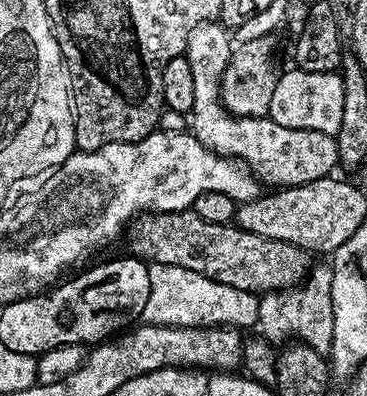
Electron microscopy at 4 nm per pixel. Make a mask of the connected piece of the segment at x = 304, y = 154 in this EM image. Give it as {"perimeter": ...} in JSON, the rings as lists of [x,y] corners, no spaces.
{"perimeter":[[[220,21],[204,22],[191,32],[185,49],[185,59],[191,64],[195,87],[195,104],[191,111],[191,133],[198,138],[209,150],[221,154],[224,158],[232,158],[238,162],[244,162],[252,170],[253,175],[262,183],[271,182],[274,187],[298,186],[307,184],[311,180],[328,178],[338,169],[336,137],[323,132],[307,132],[299,128],[283,128],[283,124],[275,124],[268,116],[264,118],[237,118],[225,109],[221,102],[221,81],[223,72],[227,68],[229,58],[232,56],[234,47],[229,46],[231,34]]]}

